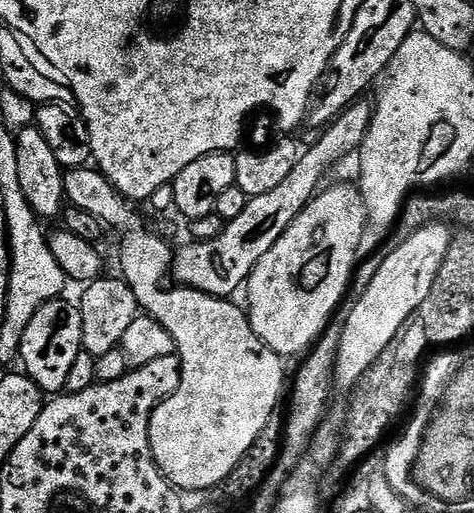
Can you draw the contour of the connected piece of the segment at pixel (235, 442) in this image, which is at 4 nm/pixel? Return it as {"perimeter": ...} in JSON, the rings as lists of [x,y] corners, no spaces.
{"perimeter":[[[98,167],[66,170],[63,175],[63,195],[70,204],[81,207],[81,211],[89,211],[89,215],[98,217],[104,226],[111,228],[112,225],[123,232],[118,272],[133,295],[137,295],[142,312],[157,319],[157,323],[161,323],[161,327],[165,327],[165,331],[169,331],[175,340],[175,352],[179,358],[179,386],[173,395],[166,397],[155,408],[149,423],[149,443],[157,467],[180,491],[208,491],[214,488],[238,467],[244,456],[250,454],[263,429],[276,416],[275,408],[278,405],[280,408],[285,393],[284,358],[256,335],[251,318],[240,306],[238,309],[234,305],[234,300],[186,287],[166,289],[162,285],[171,272],[172,246],[167,246],[153,230],[143,226],[143,217],[135,210],[138,208],[115,190],[113,183],[109,183]]]}

